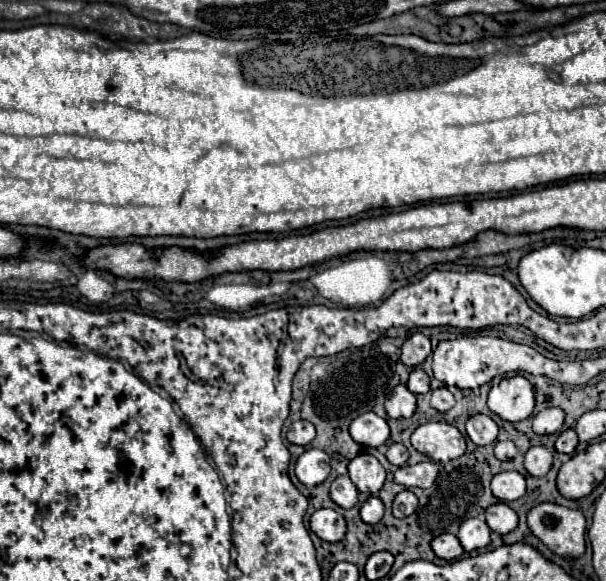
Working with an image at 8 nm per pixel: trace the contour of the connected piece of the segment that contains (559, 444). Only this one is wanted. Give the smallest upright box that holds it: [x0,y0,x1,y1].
[556,429,578,453]

